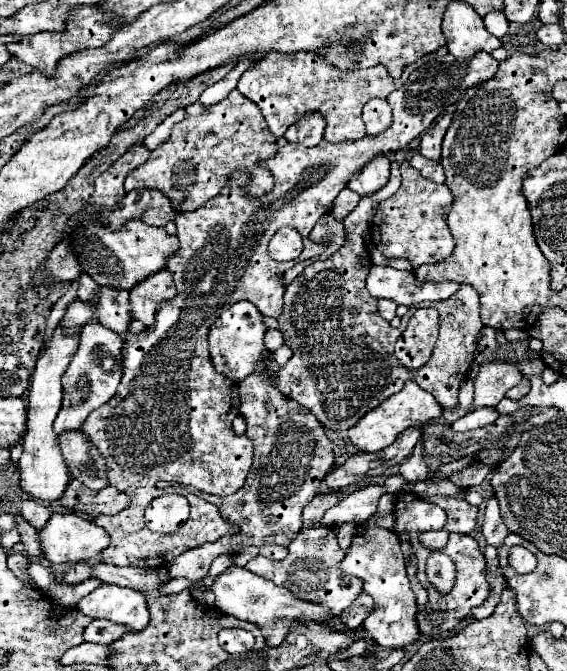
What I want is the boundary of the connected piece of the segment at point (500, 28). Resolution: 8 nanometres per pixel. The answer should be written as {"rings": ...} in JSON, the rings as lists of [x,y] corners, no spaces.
{"rings":[[[490,11],[484,17],[484,23],[486,23],[488,31],[492,31],[492,35],[496,35],[496,37],[504,37],[508,33],[508,19],[504,17],[502,11]]]}

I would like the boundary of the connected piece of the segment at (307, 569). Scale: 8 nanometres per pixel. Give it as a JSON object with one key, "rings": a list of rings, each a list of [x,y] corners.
{"rings":[[[316,495],[304,509],[304,525],[298,537],[290,543],[288,557],[282,561],[274,561],[268,557],[256,557],[248,561],[246,569],[254,571],[256,575],[262,575],[264,579],[270,579],[276,585],[284,585],[294,595],[300,595],[300,599],[308,599],[312,603],[320,603],[328,607],[332,615],[340,615],[362,593],[362,581],[352,575],[344,575],[338,569],[338,563],[342,561],[344,551],[338,545],[338,539],[332,535],[332,529],[324,525],[312,527],[312,521],[318,521],[324,515],[324,511],[336,505],[338,501],[340,497],[334,497],[334,495]]]}

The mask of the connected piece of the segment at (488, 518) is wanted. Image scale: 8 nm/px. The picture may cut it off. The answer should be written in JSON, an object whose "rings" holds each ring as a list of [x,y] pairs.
{"rings":[[[496,497],[486,499],[486,509],[484,509],[484,524],[482,533],[490,545],[500,545],[502,539],[509,533],[504,521],[500,515],[499,505],[496,503]]]}

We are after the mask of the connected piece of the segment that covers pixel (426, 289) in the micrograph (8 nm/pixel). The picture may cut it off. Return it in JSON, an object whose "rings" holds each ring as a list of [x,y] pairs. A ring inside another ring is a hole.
{"rings":[[[372,265],[366,277],[366,289],[376,299],[392,299],[398,305],[418,305],[422,301],[442,301],[458,291],[458,283],[420,283],[412,271]]]}

